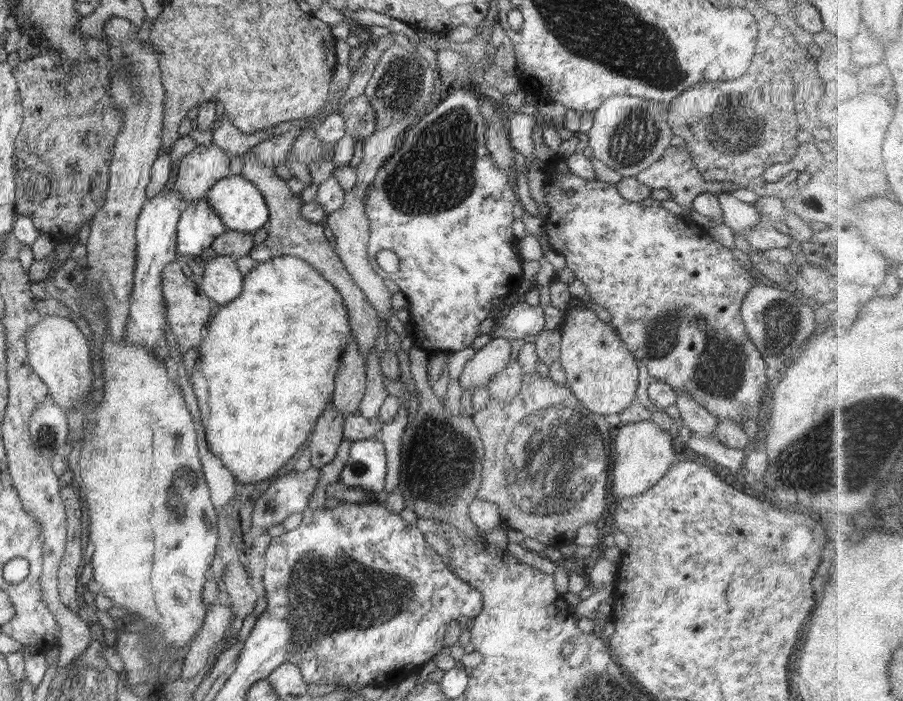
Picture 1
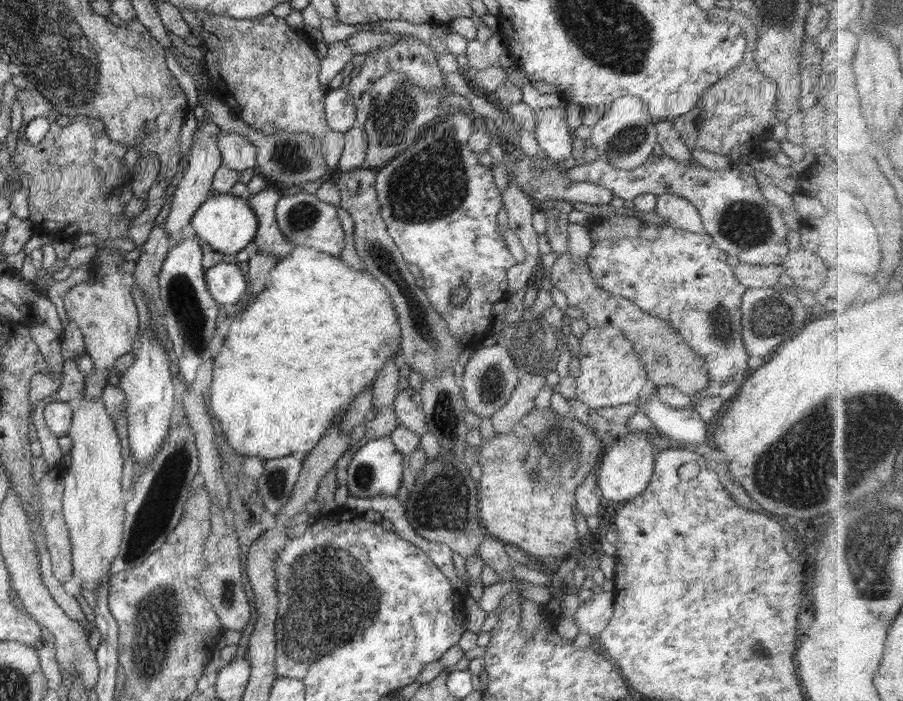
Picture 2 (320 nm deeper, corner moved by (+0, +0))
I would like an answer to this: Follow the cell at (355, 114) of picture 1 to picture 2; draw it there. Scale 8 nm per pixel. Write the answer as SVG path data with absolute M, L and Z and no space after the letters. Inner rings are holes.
M353 126L345 132L345 143L338 161L337 172L344 173L363 168L367 157L367 144L366 133L361 126Z

